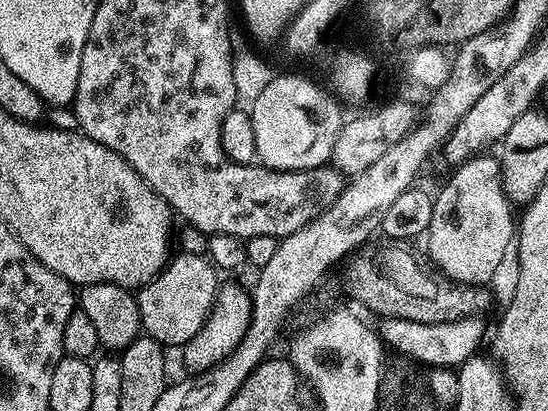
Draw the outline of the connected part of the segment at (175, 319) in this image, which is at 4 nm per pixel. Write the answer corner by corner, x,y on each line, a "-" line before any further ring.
177,254
165,266
165,271
136,293
144,335
163,346
185,346
207,322
219,291
218,269
212,260
201,254

